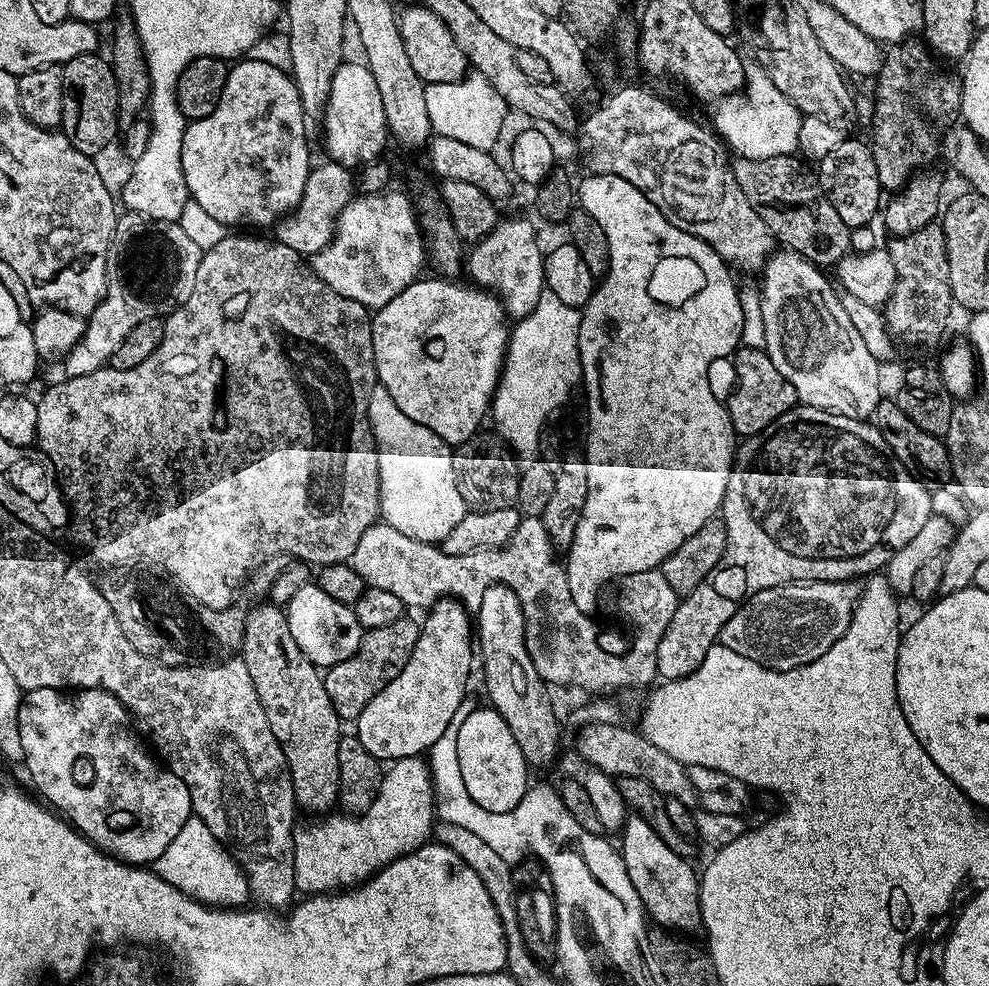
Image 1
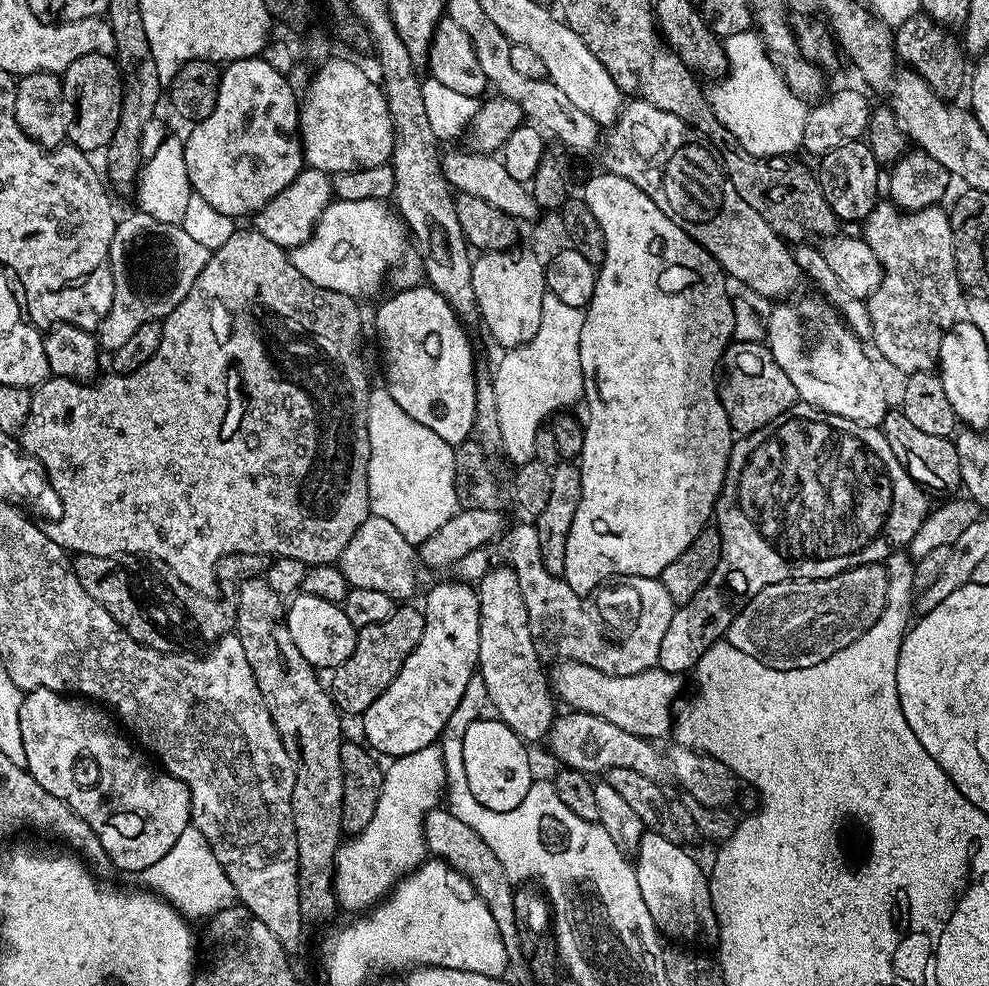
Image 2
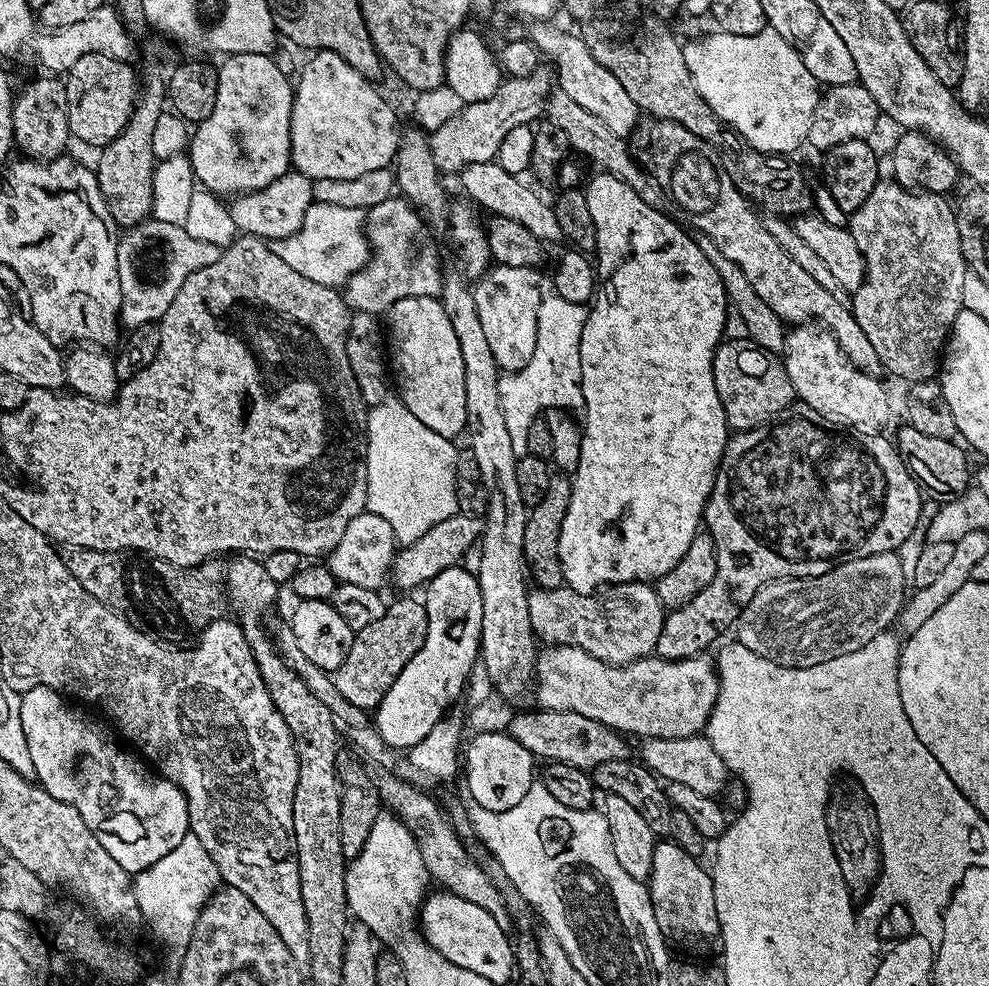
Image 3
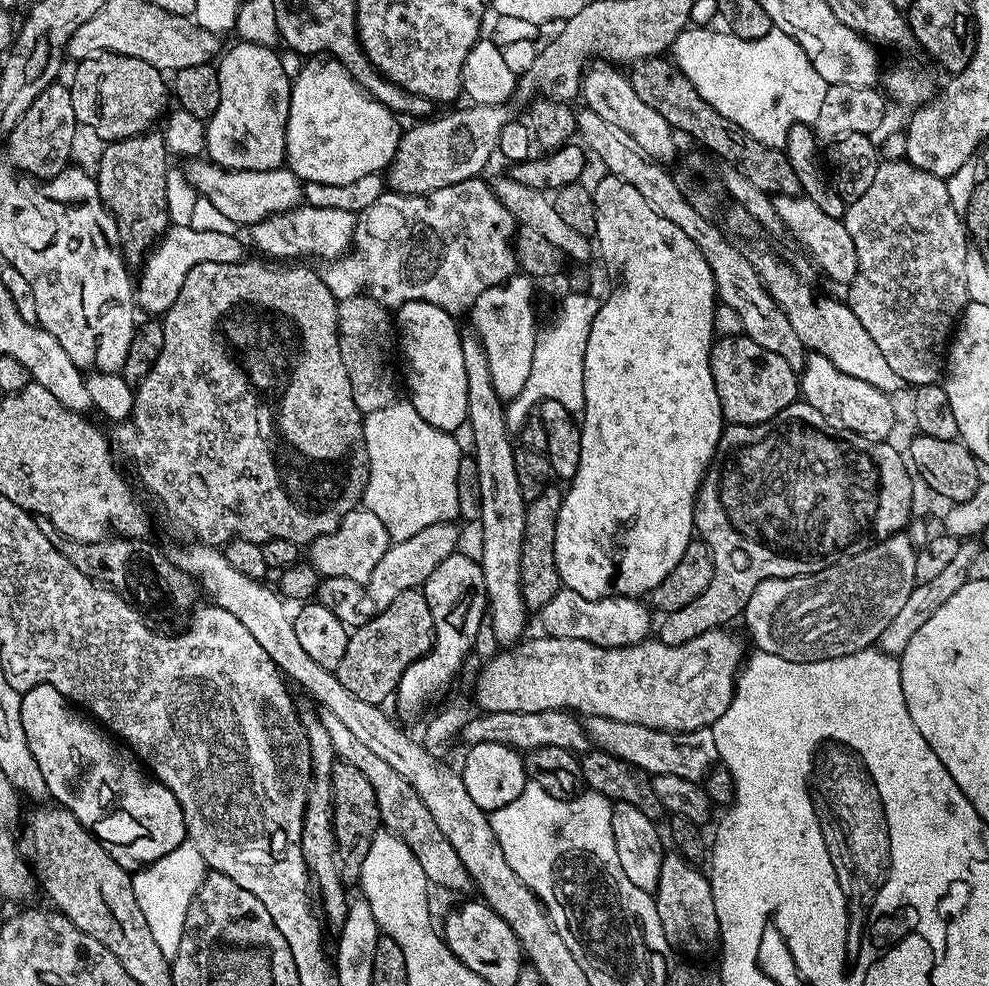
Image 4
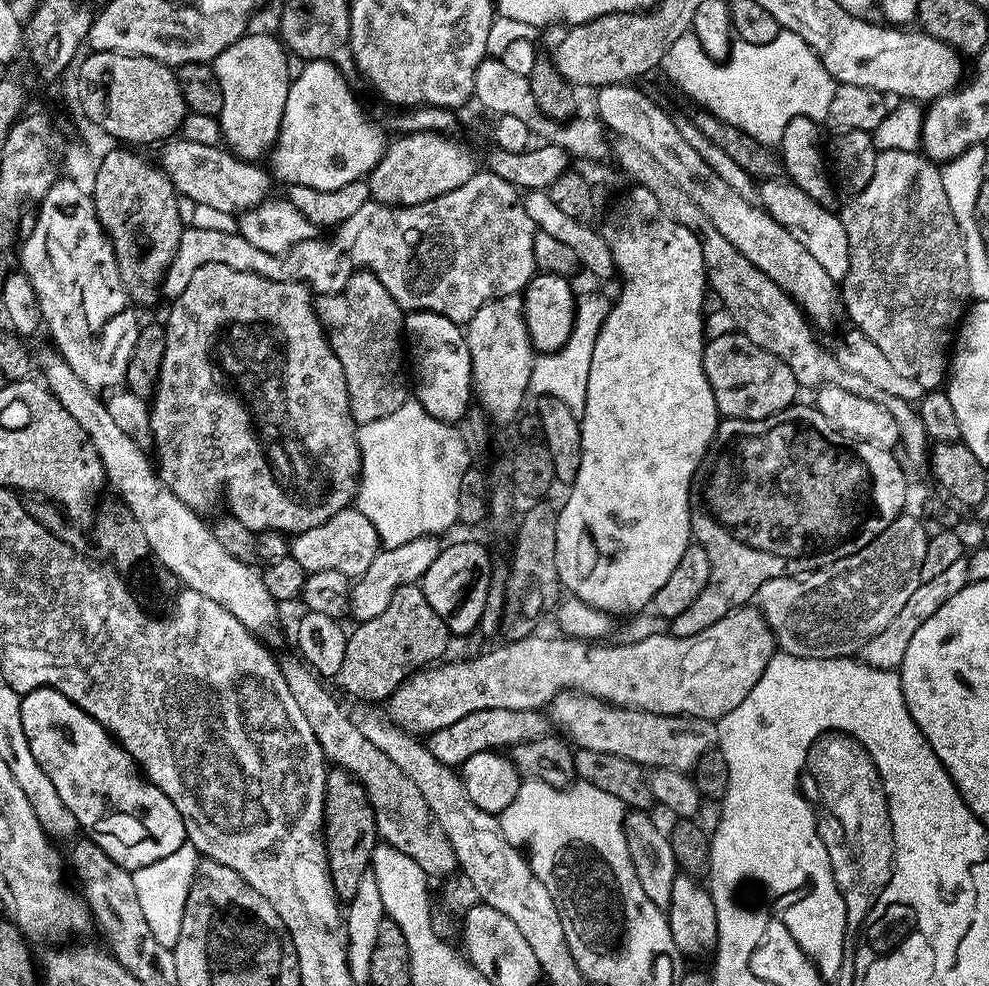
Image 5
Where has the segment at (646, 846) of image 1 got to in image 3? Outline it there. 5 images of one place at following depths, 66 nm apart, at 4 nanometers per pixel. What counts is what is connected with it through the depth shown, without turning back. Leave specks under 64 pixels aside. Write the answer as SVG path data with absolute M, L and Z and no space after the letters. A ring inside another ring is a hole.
M661 839L654 846L652 855L652 869L646 881L650 902L654 906L654 919L658 921L658 930L663 934L669 945L681 948L689 952L692 958L712 958L712 955L719 953L722 948L722 930L718 922L718 910L714 906L714 882L711 871L700 865L697 857L686 854L682 846L672 843L671 839Z

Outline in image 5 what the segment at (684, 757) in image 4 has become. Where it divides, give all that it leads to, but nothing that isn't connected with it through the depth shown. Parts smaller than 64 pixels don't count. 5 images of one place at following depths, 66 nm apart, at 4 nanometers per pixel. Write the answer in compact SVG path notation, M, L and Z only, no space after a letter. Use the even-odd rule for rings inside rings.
M560 692L552 699L550 720L576 748L618 754L645 770L665 768L691 773L696 763L718 744L718 728L711 720L693 716L663 716L637 708L605 704L581 692Z

